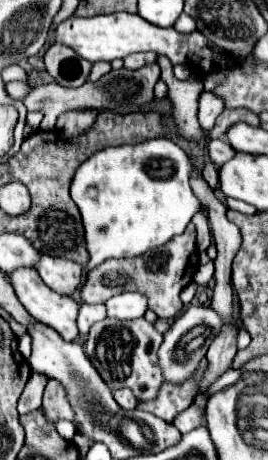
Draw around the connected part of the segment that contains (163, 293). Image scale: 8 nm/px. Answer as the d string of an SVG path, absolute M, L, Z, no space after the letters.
M189 224L181 236L175 236L173 240L169 240L169 244L165 244L153 252L135 256L135 258L105 260L97 268L89 270L81 296L83 296L83 302L87 302L87 304L99 304L99 302L105 302L111 296L117 296L123 292L141 292L147 296L149 308L159 318L173 320L183 310L183 302L181 302L179 294L193 280L197 268L199 268L199 258L197 258L197 244L195 244L195 226Z

